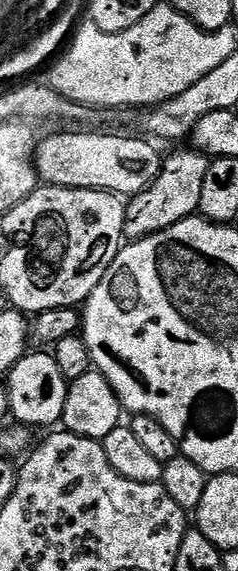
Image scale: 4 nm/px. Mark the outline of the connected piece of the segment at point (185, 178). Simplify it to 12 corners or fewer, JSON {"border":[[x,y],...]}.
{"border":[[190,148],[125,207],[136,240],[198,213],[210,159]]}

